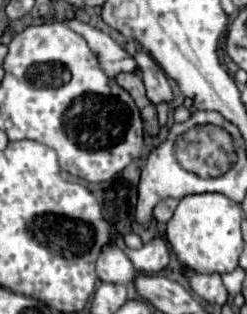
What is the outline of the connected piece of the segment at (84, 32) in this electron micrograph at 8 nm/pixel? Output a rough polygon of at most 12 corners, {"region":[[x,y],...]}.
{"region":[[74,18],[64,24],[88,42],[110,78],[136,70],[134,58],[108,34]]}

